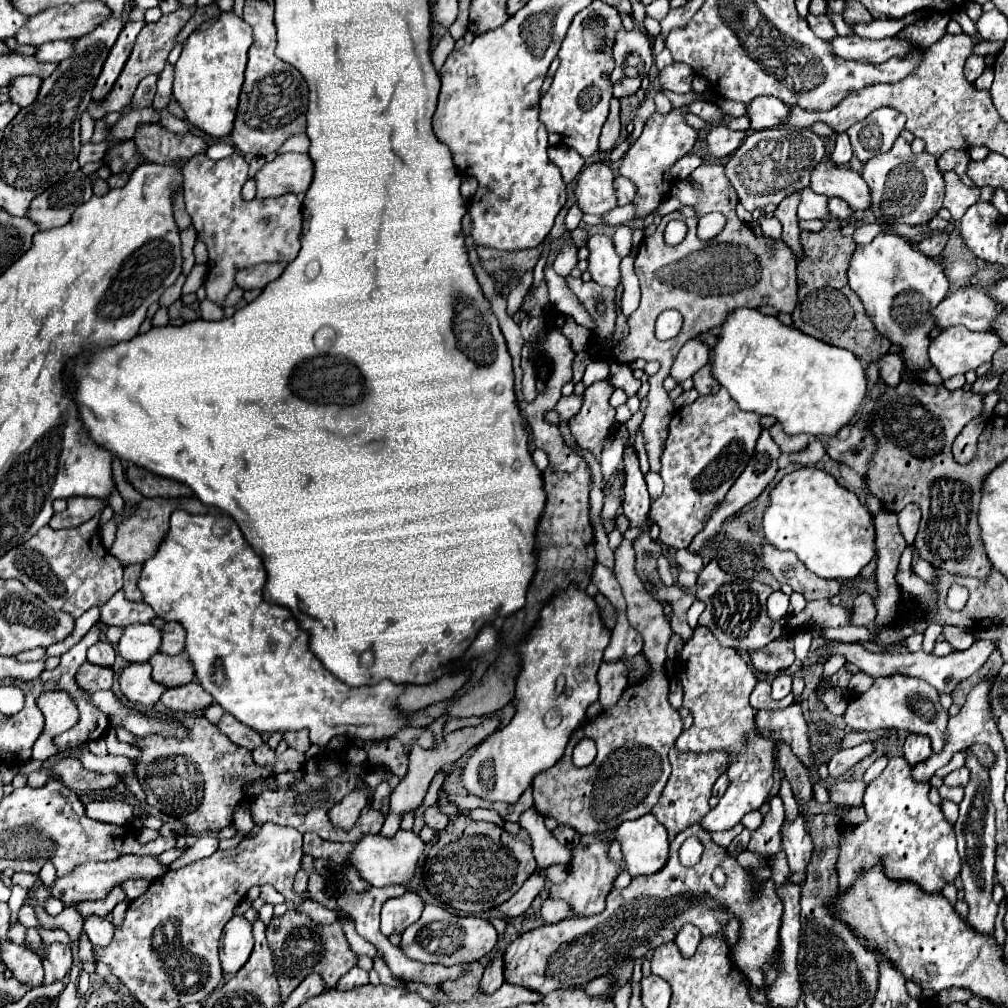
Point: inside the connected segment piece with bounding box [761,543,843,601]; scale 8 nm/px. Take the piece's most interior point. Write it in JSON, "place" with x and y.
{"place":[783,565]}

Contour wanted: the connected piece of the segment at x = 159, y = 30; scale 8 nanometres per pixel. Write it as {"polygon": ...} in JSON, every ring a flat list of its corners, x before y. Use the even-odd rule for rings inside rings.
{"polygon":[[195,5,185,7,185,9,177,9,177,11,169,13,169,15,163,15,157,23,151,23,151,31,149,31,149,23,141,29,141,33,137,35,135,47,133,47,133,51,131,51,131,55,129,55,129,59,125,63,125,69,119,75,119,79,117,79,115,87,111,89,111,93,107,95,107,99,103,103,89,103,89,113,91,113,93,119,101,119,101,117,105,117,111,111,121,111,125,105,131,103,131,97,133,97,133,93,135,93,135,89,137,89,137,85,139,85,139,81,143,77,147,77,151,73,163,71,169,51,177,45,177,39,175,37,179,35,181,27,191,19,191,15,195,13,195,9,197,9]]}

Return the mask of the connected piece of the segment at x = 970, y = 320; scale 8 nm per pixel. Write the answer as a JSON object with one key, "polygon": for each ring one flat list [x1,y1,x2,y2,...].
{"polygon":[[977,285,961,287,959,291,947,295,935,309,937,327,947,329,953,325,965,325,971,331,985,331,993,327,993,321,1003,313,1003,305,987,297,987,291]]}

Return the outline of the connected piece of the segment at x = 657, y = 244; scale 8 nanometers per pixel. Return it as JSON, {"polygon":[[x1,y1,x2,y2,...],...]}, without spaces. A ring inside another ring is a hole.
{"polygon":[[703,163,689,175,689,179,677,181,673,185,671,197,681,199,683,205,691,205,697,211,697,217,707,215,711,211,723,211,727,225,715,239,711,239,709,243,703,243,695,235,697,217,687,219,679,211,673,211,661,219,661,223,653,235,643,239,643,243,639,245,637,263,635,263,635,273,641,281,641,303,639,303,637,311,631,317,627,317,627,319,631,319,631,335,627,335,619,341,613,339,615,319,617,319,615,289,601,288,601,285,594,281,581,281,581,279,567,277,567,287,577,295,577,299,587,309,587,313,591,315,591,319,597,327,597,331,591,329,591,335,593,335,593,345,597,347,599,359,609,359,611,363,629,363,635,359,661,363,660,370,648,379,649,385,651,385,649,395,647,395,649,405,647,405,645,419,641,423,651,471,659,471,659,457,663,453,663,443,667,439,669,421,675,413,673,403,667,397,667,391,663,389,663,379,669,375,669,369,671,369,679,349,683,347,683,343,689,339,695,339,699,333,719,327,727,319,727,313,731,313,739,307,755,309,759,305,773,305,781,313,791,313,797,305,797,279,795,279,797,257,795,257,795,253,783,241,775,241,775,253,769,255,765,249,765,239,757,237,747,223,737,219,737,215,735,215,737,193,733,189,733,185,727,181,727,177,723,173,723,165],[691,181,699,183,701,189,693,189],[671,219,681,219,689,227,687,237,675,247,671,247,663,241,663,229],[775,275,779,275,779,283,773,281],[597,295,607,305,605,317,597,315,597,311,595,311],[665,309,677,309,683,315,683,327,677,337,673,337,669,341,659,341,655,337,655,319]]}

